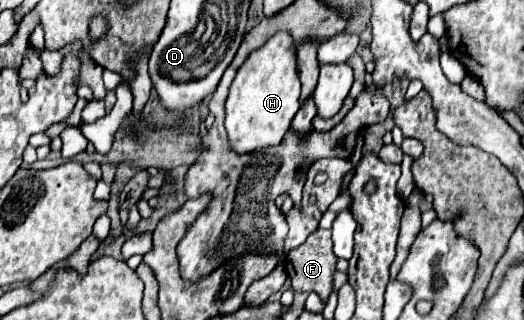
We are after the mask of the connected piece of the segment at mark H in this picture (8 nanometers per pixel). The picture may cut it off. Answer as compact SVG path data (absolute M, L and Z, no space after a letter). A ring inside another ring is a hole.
M277 32L261 48L253 50L237 70L237 76L229 88L225 118L225 130L235 152L247 154L253 150L275 146L289 130L291 120L299 110L301 94L297 50L293 46L295 42L291 34Z

